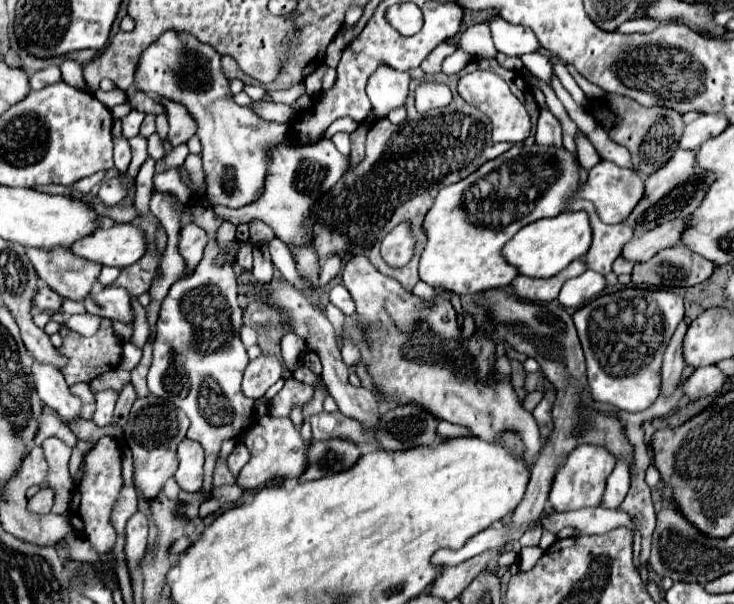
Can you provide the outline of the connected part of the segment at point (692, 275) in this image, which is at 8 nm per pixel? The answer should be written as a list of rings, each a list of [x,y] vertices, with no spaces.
[[[677,244],[657,252],[651,260],[633,268],[633,286],[639,288],[683,288],[705,282],[715,266],[699,254]]]

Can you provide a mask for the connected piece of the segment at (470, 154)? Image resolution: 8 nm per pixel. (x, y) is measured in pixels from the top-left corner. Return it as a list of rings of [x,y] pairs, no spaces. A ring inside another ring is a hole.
[[[437,74],[435,80],[443,80],[453,90],[453,102],[447,106],[447,112],[441,112],[441,108],[429,110],[425,114],[417,112],[413,104],[413,92],[409,92],[405,102],[407,124],[395,126],[387,118],[375,120],[367,132],[365,158],[311,208],[305,224],[311,226],[311,246],[315,246],[319,262],[331,254],[345,258],[363,254],[377,270],[399,280],[407,288],[407,266],[391,268],[379,256],[379,244],[385,234],[399,222],[409,220],[417,242],[413,258],[419,258],[425,246],[423,218],[433,206],[439,190],[467,178],[481,164],[495,158],[497,144],[491,142],[491,126],[479,124],[479,110],[463,102],[457,92],[459,78],[443,78],[443,74]]]

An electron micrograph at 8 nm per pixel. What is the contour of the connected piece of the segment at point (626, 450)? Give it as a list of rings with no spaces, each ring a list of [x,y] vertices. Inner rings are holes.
[[[487,290],[483,304],[495,318],[495,328],[499,330],[499,336],[503,336],[515,350],[533,356],[547,380],[555,386],[557,398],[551,410],[553,416],[553,430],[543,444],[533,468],[531,468],[531,480],[527,486],[527,494],[523,502],[515,508],[511,516],[511,524],[515,526],[525,526],[533,518],[539,518],[539,514],[545,510],[547,504],[547,494],[551,490],[551,482],[571,454],[571,448],[581,446],[581,444],[599,444],[607,448],[613,456],[623,458],[633,470],[635,466],[635,448],[629,444],[625,436],[623,424],[615,416],[605,416],[591,404],[595,400],[591,398],[591,392],[587,390],[587,370],[585,370],[585,358],[583,350],[573,326],[571,316],[565,312],[565,308],[557,302],[547,302],[547,304],[525,304],[509,298],[503,290]]]

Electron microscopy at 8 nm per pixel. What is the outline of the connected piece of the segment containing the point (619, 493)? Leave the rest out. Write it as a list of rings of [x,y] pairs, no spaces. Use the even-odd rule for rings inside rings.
[[[619,460],[611,476],[607,478],[601,508],[619,508],[619,504],[625,500],[627,490],[629,490],[629,480],[625,476],[625,462]]]

